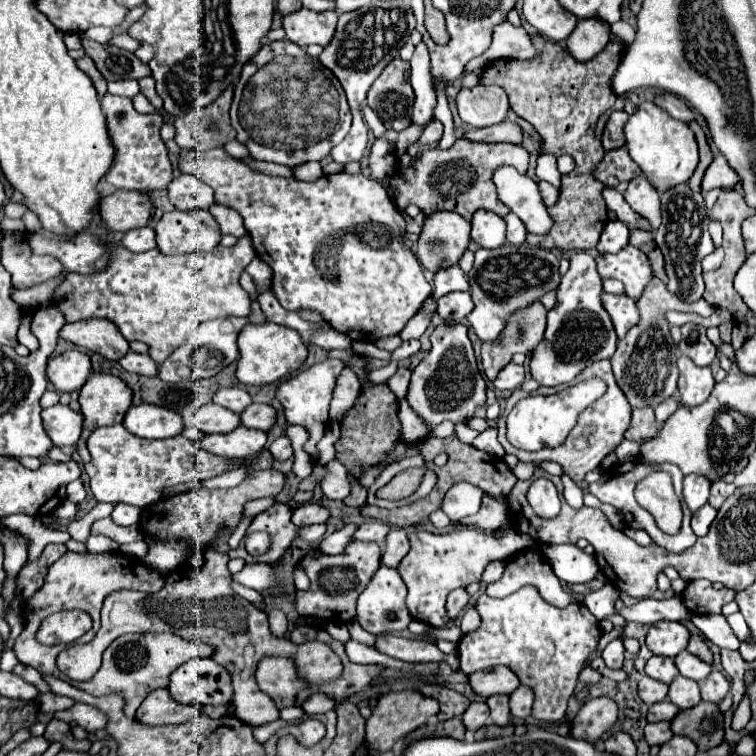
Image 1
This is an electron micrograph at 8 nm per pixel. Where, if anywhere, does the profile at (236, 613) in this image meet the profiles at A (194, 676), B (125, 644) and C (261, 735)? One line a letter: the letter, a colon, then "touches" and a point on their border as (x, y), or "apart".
A: touches (229, 674)
B: touches (146, 633)
C: touches (265, 723)

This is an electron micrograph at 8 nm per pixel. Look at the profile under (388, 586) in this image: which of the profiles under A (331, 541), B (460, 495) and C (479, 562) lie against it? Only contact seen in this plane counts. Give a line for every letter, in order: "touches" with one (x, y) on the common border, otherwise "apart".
A: apart
B: apart
C: touches (406, 592)

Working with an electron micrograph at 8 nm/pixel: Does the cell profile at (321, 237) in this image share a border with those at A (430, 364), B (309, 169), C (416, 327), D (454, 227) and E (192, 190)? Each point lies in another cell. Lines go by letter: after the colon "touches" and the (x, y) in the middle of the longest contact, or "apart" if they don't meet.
A: apart
B: touches (308, 181)
C: touches (407, 321)
D: touches (418, 260)
E: touches (204, 181)

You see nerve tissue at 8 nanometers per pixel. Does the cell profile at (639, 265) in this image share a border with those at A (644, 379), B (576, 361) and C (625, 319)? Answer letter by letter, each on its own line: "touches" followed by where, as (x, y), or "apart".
A: touches (645, 289)
B: touches (597, 269)
C: touches (630, 297)

